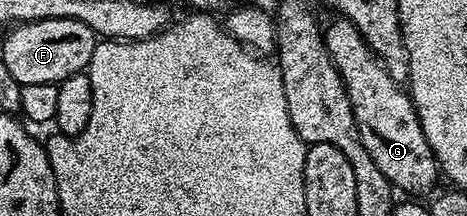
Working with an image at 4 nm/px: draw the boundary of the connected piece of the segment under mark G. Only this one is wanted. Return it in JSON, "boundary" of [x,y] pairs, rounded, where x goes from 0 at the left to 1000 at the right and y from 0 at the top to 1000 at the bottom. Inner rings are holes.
{"boundary":[[[724,74],[713,93],[717,102],[694,139],[696,213],[741,407],[782,699],[850,884],[874,889],[878,907],[923,894],[936,866],[938,824],[942,833],[942,792],[923,671],[908,634],[908,593],[899,593],[876,431],[852,403],[844,366],[850,356],[820,306],[771,144],[743,83]]]}

